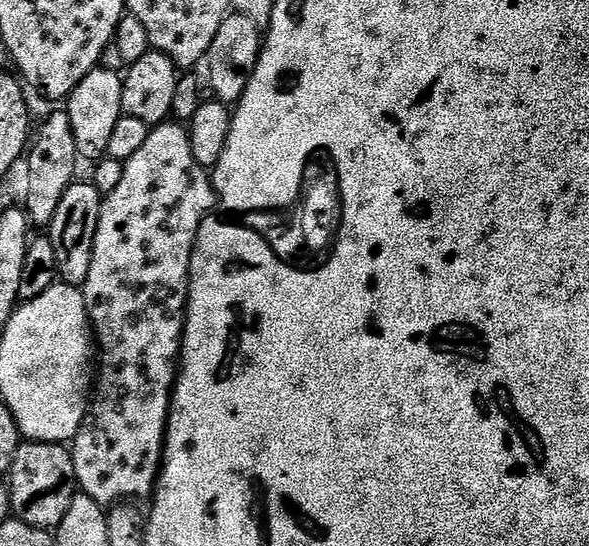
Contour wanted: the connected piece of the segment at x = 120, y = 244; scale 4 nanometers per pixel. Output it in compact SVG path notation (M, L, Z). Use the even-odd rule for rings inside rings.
M168 120L162 126L154 127L141 148L127 161L123 162L124 171L117 188L105 195L101 201L101 212L97 220L97 236L93 240L93 260L89 264L89 276L81 288L87 305L87 319L91 321L94 341L97 343L97 377L93 382L93 393L89 399L87 415L83 417L81 428L77 431L69 449L72 456L75 480L78 489L87 494L97 504L110 508L116 503L126 503L137 498L150 499L155 493L155 484L163 465L163 444L167 441L167 417L171 411L171 391L175 389L177 359L183 345L183 319L187 316L187 289L191 275L191 253L195 251L195 241L203 219L212 213L216 205L215 187L208 171L193 160L191 135L179 122Z

